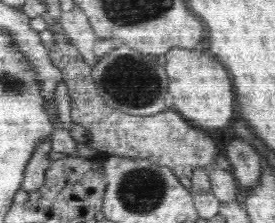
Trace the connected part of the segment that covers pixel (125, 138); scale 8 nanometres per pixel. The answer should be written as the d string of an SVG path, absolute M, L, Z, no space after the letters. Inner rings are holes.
M52 25L48 28L55 36L55 44L48 49L51 62L62 71L64 84L67 86L71 101L71 120L81 124L89 134L88 146L104 156L137 157L166 166L178 177L190 179L195 170L207 173L215 168L216 156L219 155L216 142L202 128L190 124L174 108L166 109L155 115L140 116L124 114L110 108L97 93L91 75L91 65L86 64L80 51L70 43L60 28Z

